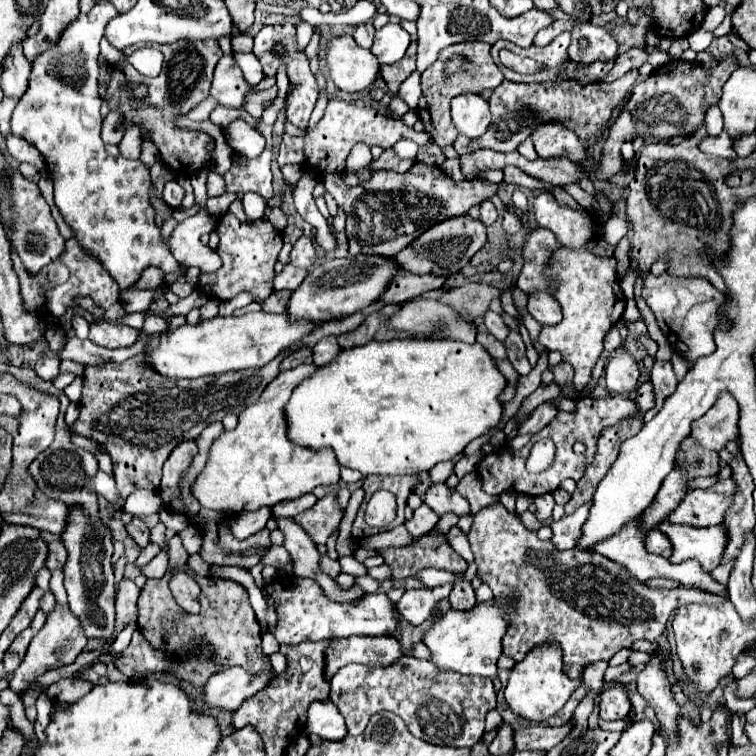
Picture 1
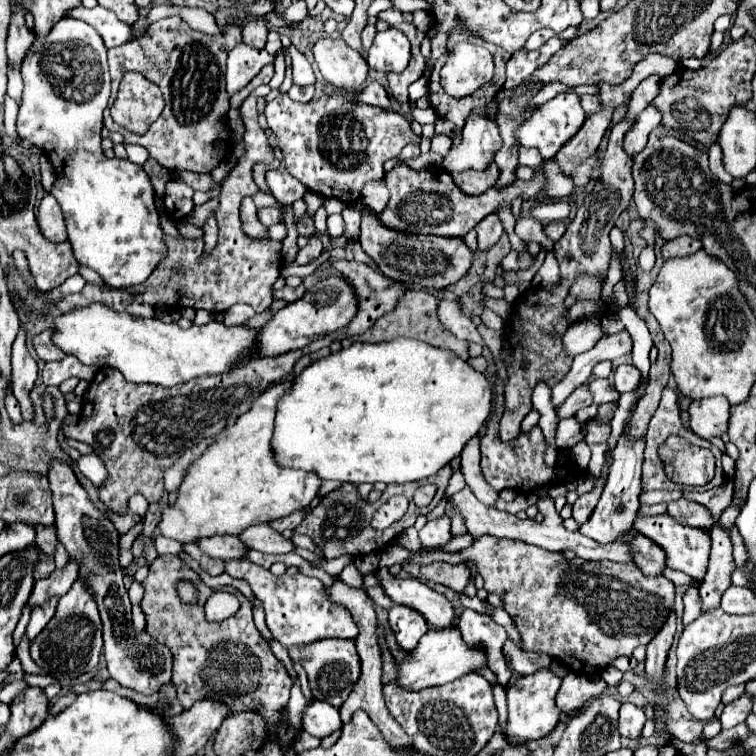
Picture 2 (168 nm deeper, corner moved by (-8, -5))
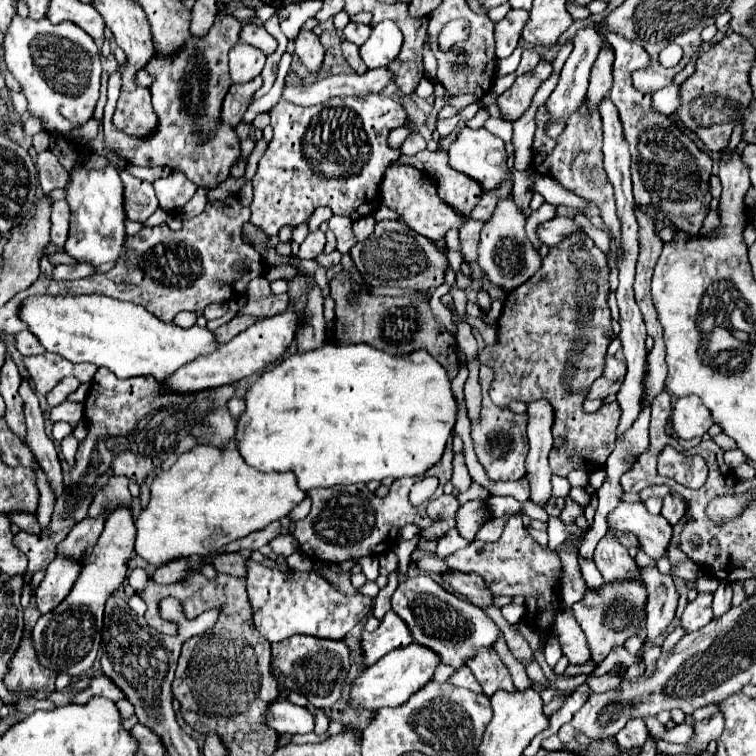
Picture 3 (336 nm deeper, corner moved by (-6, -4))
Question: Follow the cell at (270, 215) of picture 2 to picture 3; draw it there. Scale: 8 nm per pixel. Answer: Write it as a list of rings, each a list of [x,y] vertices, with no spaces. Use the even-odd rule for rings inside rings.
[[[382,94],[352,98],[352,102],[326,102],[312,108],[302,108],[280,100],[270,110],[270,126],[274,128],[274,138],[268,144],[266,154],[260,158],[258,170],[252,178],[254,200],[250,204],[250,222],[260,226],[268,236],[274,236],[286,224],[298,226],[304,222],[318,206],[328,206],[334,214],[348,216],[352,220],[372,214],[382,202],[378,184],[384,176],[384,170],[400,156],[400,148],[390,148],[388,134],[394,128],[404,126],[406,118],[408,114],[402,104]]]

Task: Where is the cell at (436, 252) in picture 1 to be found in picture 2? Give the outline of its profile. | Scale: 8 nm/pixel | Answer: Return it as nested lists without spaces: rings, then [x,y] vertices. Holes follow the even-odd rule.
[[[368,205],[362,209],[360,245],[386,277],[406,285],[416,285],[420,289],[444,289],[464,277],[472,263],[472,251],[464,245],[462,239],[436,235],[400,235],[400,231],[384,227]]]

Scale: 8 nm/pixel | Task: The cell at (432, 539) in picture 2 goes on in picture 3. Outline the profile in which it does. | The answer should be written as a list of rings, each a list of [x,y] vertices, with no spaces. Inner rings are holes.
[[[450,528],[440,540],[438,540],[438,548],[436,548],[436,554],[438,556],[448,556],[452,552],[456,552],[458,548],[464,548],[468,546],[468,540],[464,540],[456,528]]]

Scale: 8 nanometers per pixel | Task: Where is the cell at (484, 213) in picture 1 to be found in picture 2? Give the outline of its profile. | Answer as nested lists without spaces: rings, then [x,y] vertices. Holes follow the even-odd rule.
[[[494,213],[488,215],[484,221],[480,221],[474,229],[476,229],[476,235],[478,235],[478,249],[480,251],[486,251],[494,243],[498,243],[498,239],[504,233],[502,223],[500,223],[500,219]]]

